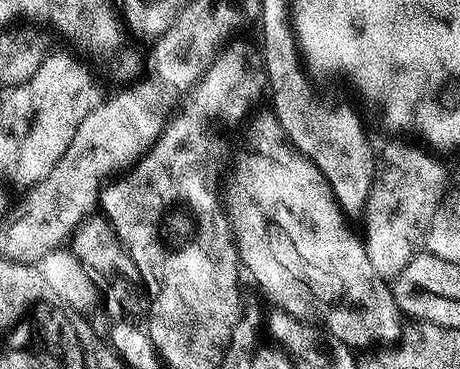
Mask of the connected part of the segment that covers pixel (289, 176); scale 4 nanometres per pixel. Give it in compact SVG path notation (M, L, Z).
M272 113L271 116L260 116L260 120L256 120L256 128L252 128L252 132L256 132L256 136L248 136L248 152L244 152L244 156L240 156L240 164L236 164L236 176L226 176L223 181L222 207L225 216L228 218L228 225L232 228L232 238L236 242L236 253L240 256L243 271L247 275L249 272L256 279L257 286L276 303L273 305L279 311L288 312L292 316L301 317L309 322L315 322L322 326L323 331L332 340L341 340L349 348L359 349L364 346L364 328L388 328L388 324L401 323L402 313L396 307L389 281L381 278L374 270L374 266L370 266L370 258L366 254L363 239L358 235L357 229L355 232L348 225L351 224L349 217L345 216L344 211L340 209L340 203L334 198L322 170L318 170L318 166L314 166L314 162L310 162L310 158L303 156L290 143L288 136L282 130L282 126L276 128L278 118L272 120L273 117L274 114Z

